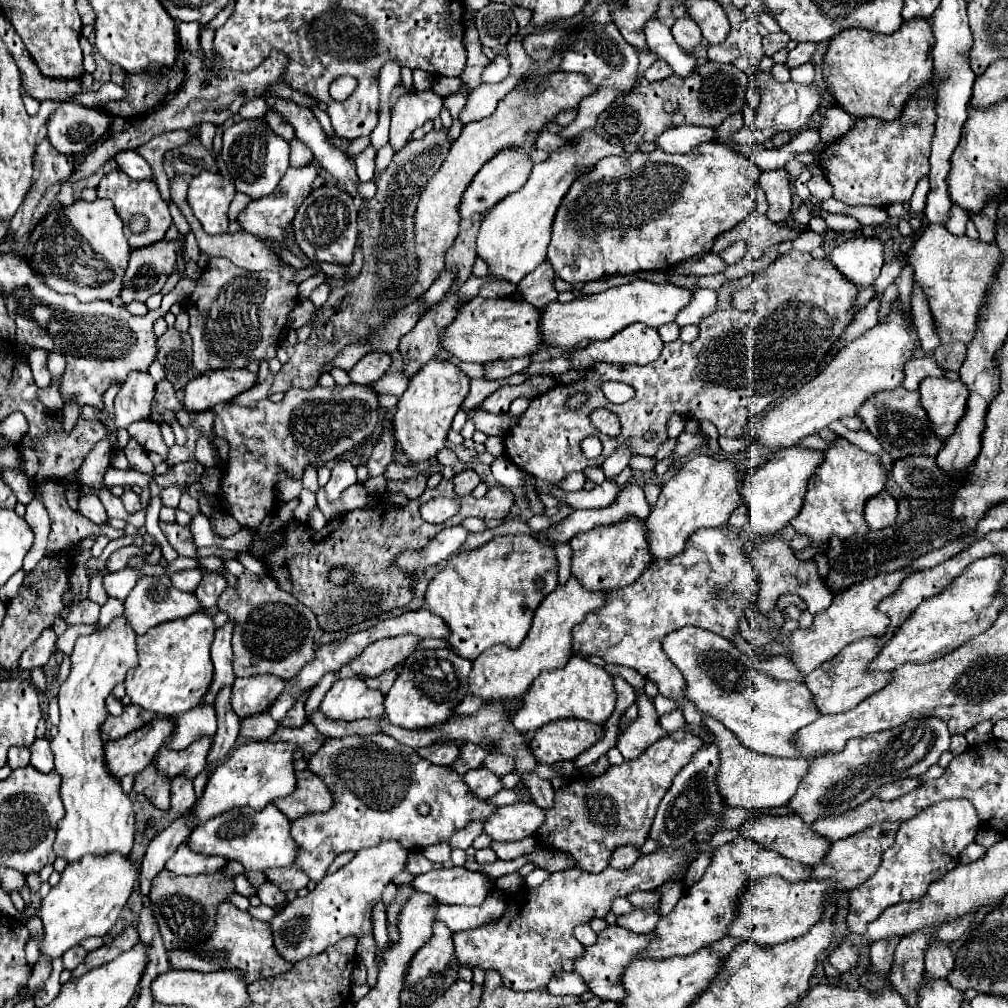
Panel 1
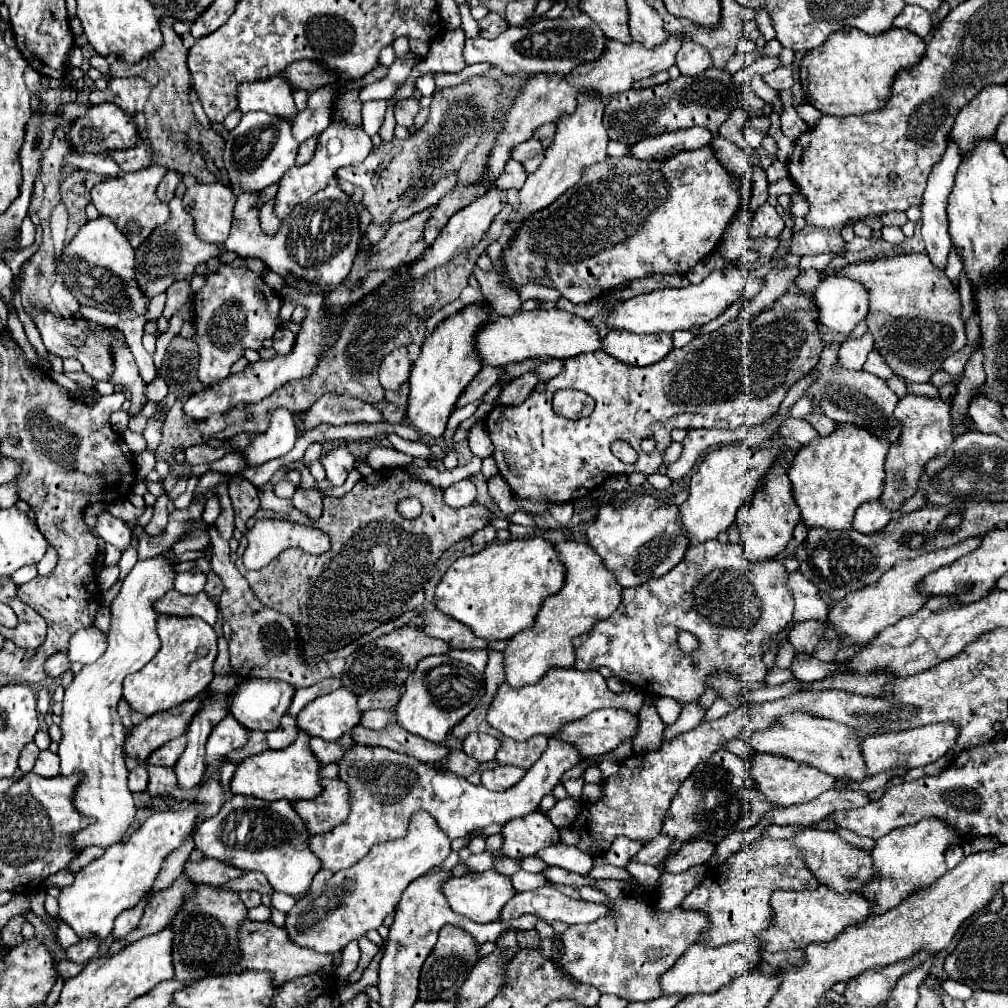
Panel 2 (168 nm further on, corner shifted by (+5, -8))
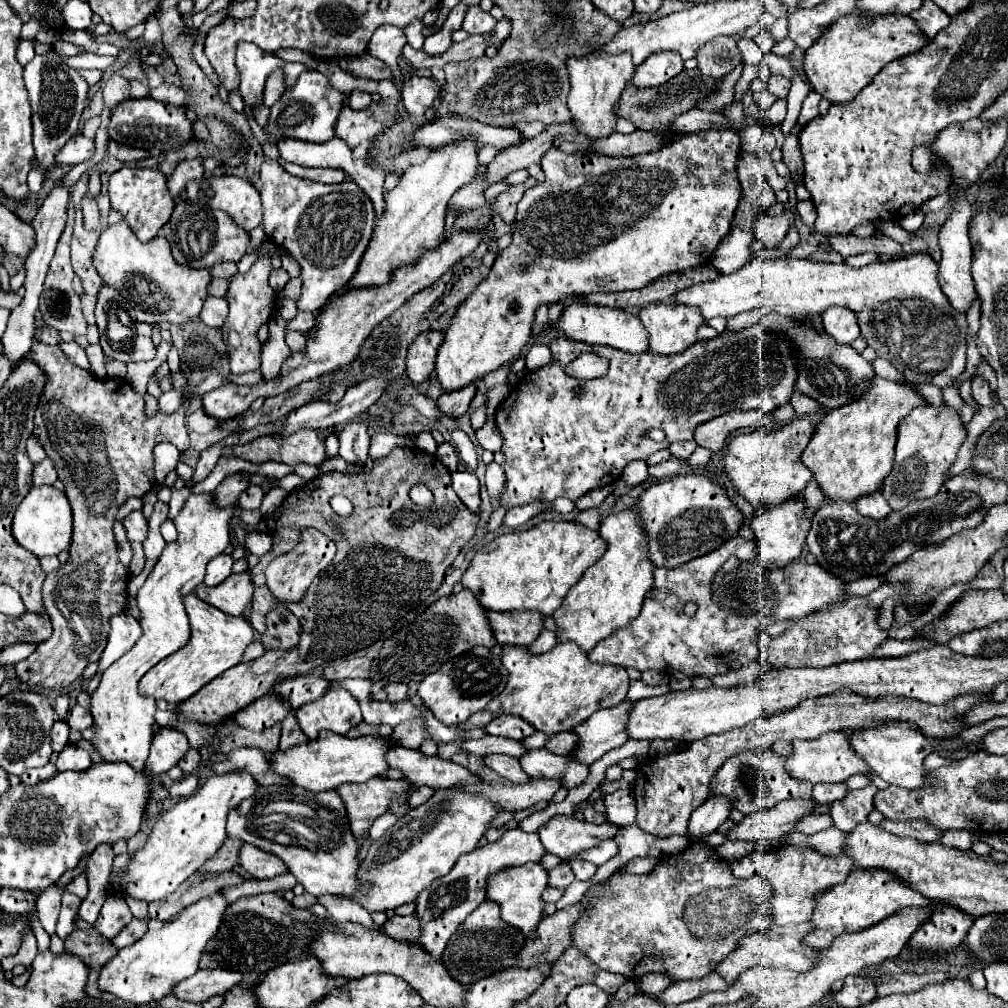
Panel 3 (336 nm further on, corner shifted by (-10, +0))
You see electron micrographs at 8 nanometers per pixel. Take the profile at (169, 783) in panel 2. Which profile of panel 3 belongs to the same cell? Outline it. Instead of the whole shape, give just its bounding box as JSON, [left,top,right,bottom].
[180,747,200,775]

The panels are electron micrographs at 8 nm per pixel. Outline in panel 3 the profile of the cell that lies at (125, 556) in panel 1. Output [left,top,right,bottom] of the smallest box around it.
[216,473,250,507]

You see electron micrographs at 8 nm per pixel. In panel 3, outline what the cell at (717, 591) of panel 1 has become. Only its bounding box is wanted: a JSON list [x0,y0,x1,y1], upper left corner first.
[588,537,846,677]

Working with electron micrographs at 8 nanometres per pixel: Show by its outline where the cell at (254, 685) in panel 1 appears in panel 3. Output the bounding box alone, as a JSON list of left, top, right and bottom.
[272,675,330,709]

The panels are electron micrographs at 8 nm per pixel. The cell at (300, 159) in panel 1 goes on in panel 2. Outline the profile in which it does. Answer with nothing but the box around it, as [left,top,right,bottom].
[295,137,317,165]

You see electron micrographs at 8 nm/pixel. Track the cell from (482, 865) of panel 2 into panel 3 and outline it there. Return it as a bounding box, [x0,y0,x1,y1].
[416,827,544,957]

